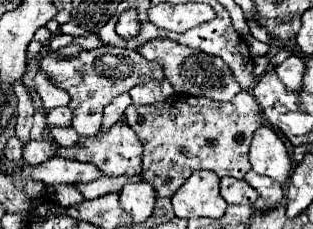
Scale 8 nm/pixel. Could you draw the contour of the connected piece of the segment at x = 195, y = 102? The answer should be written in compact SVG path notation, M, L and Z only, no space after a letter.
M241 91L233 101L219 103L205 97L171 95L165 101L125 109L129 127L143 143L143 181L151 183L157 197L173 197L193 171L209 169L219 177L243 179L251 169L247 151L251 135L263 125L261 107L249 91Z

